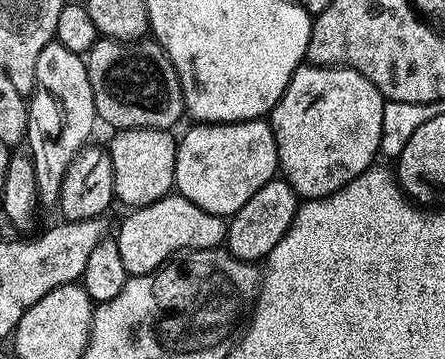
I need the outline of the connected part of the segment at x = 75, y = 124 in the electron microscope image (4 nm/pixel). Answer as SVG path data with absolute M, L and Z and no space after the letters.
M58 41L45 45L37 57L37 87L40 92L43 90L47 94L39 99L40 105L47 107L47 115L41 116L39 123L28 122L25 147L37 173L40 200L44 204L55 205L58 204L59 190L73 157L88 146L90 139L87 138L97 124L93 85L89 85L84 56L65 49L65 45Z

